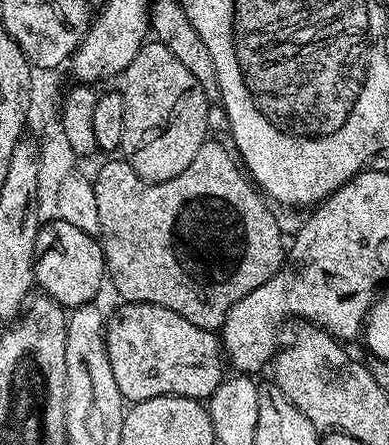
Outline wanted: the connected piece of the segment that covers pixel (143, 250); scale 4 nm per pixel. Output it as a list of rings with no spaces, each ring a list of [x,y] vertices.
[[[215,140],[204,142],[186,172],[165,182],[142,180],[127,160],[108,162],[94,174],[94,196],[98,200],[100,221],[98,238],[104,247],[110,286],[112,282],[125,303],[158,304],[170,308],[170,312],[178,312],[178,316],[190,320],[190,324],[213,332],[219,331],[230,308],[234,308],[242,296],[266,284],[266,280],[280,270],[286,257],[286,238],[284,242],[280,222],[271,210],[273,207],[250,181],[233,151],[225,146]]]

